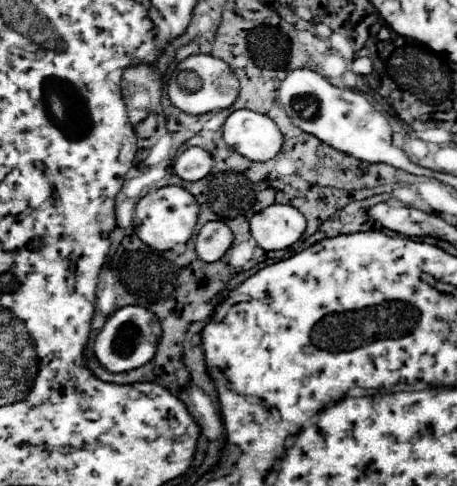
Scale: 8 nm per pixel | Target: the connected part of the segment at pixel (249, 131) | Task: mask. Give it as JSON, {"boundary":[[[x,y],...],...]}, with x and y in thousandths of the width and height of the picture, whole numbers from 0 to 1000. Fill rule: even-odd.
{"boundary":[[[545,224],[510,228],[497,241],[488,286],[545,331],[589,331],[619,298],[619,278],[606,257],[584,237]]]}

